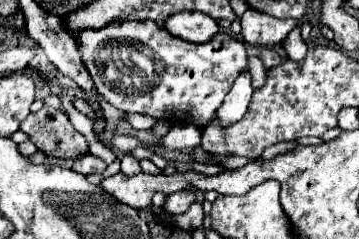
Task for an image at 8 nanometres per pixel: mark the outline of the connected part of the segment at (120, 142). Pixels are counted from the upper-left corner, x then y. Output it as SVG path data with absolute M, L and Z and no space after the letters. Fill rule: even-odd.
M114 135L112 137L112 147L118 153L126 153L126 151L134 151L136 147L146 147L146 143L142 143L136 137L128 137L128 135Z

